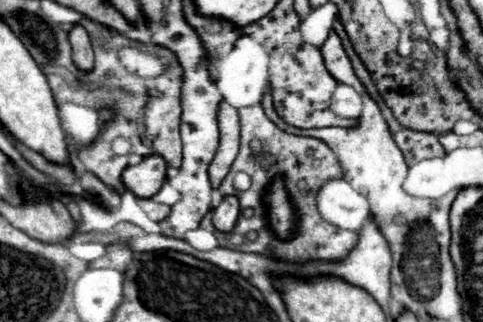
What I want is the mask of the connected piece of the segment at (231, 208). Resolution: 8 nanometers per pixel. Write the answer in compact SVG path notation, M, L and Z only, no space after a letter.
M224 196L220 206L214 208L212 224L216 226L216 230L228 232L236 224L238 216L240 216L240 202L238 202L238 198L236 196Z

